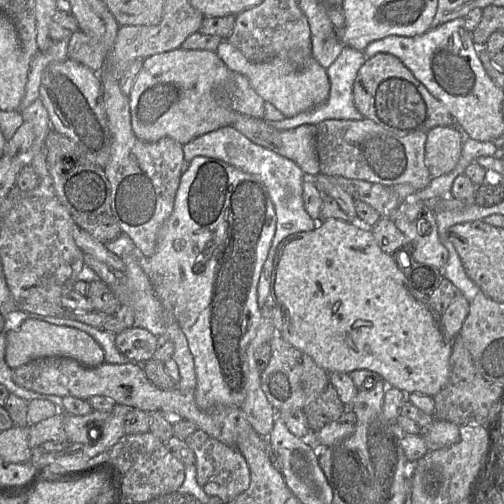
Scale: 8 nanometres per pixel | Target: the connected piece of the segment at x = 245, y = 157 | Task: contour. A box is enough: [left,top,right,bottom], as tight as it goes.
[183,125,319,307]

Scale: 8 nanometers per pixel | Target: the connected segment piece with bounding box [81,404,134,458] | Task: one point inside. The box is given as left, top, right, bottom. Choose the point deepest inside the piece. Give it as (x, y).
(113, 430)

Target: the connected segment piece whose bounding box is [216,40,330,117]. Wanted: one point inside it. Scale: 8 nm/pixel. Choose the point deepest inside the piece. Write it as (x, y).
(293, 82)

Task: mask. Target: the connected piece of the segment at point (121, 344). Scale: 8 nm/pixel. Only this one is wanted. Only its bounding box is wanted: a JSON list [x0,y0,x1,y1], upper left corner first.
[115,326,157,364]

